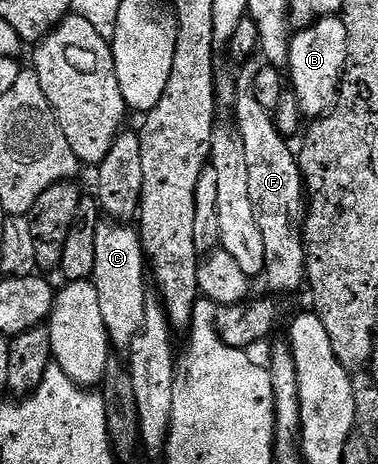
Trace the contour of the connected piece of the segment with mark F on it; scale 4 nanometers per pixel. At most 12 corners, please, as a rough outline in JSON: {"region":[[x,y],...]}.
{"region":[[249,60],[235,75],[235,129],[273,295],[306,282],[304,177],[258,104]]}

